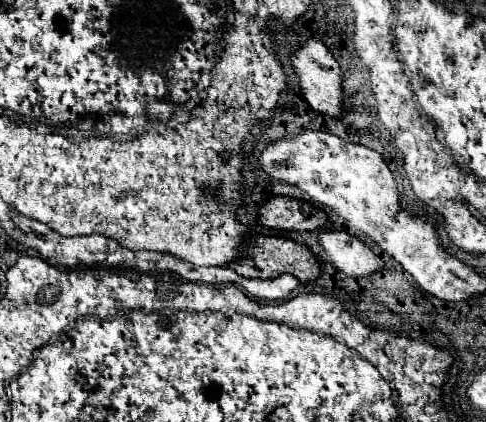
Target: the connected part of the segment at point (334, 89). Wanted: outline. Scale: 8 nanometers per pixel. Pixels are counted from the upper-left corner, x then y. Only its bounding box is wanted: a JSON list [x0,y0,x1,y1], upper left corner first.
[293,38,343,118]

